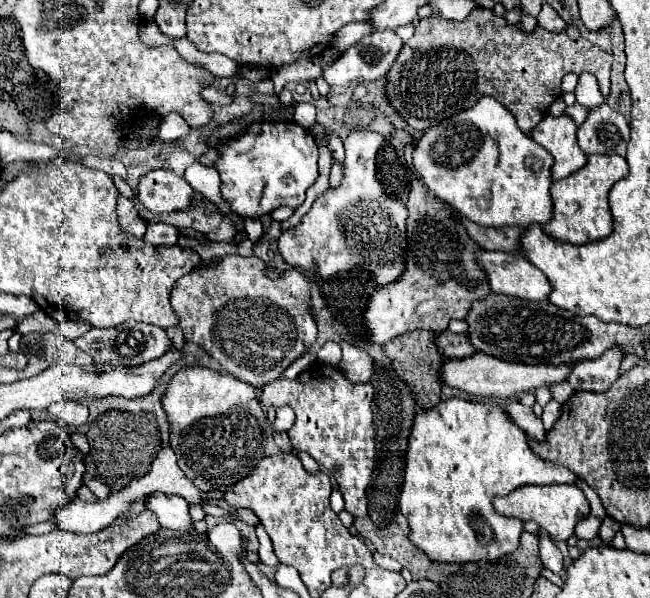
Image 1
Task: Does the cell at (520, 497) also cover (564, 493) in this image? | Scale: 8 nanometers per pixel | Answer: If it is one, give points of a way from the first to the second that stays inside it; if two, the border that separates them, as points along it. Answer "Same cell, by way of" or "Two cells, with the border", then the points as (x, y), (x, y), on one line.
Same cell, by way of (556, 499)

